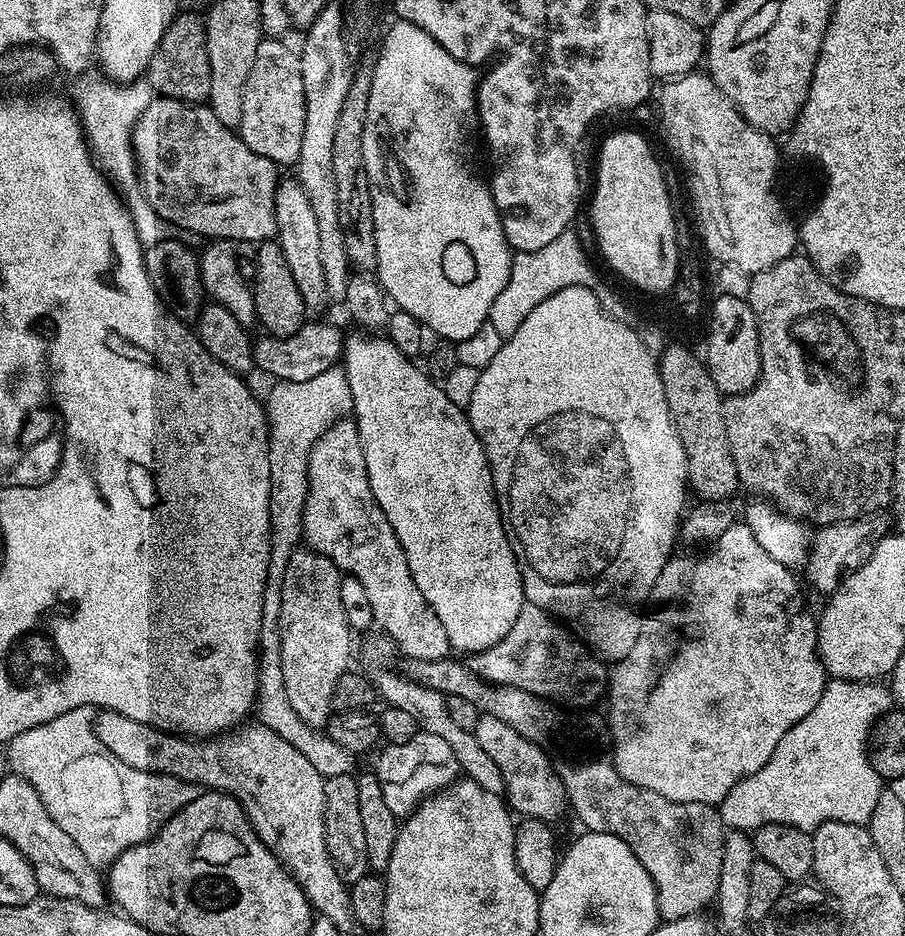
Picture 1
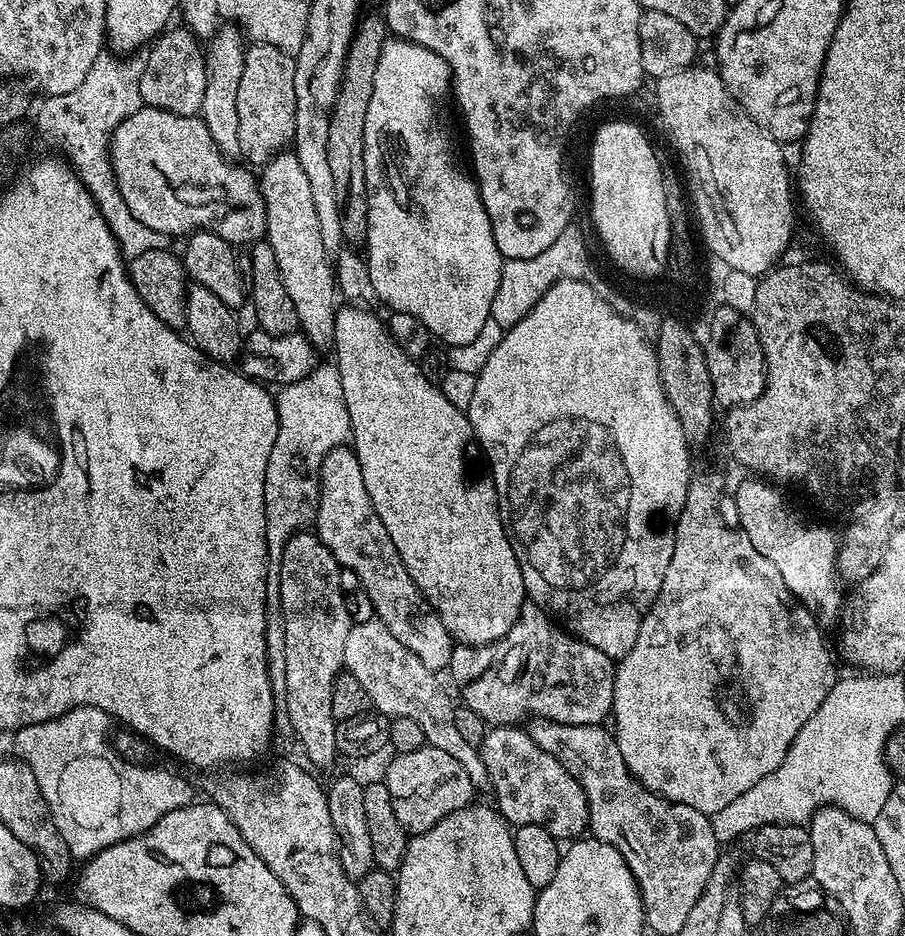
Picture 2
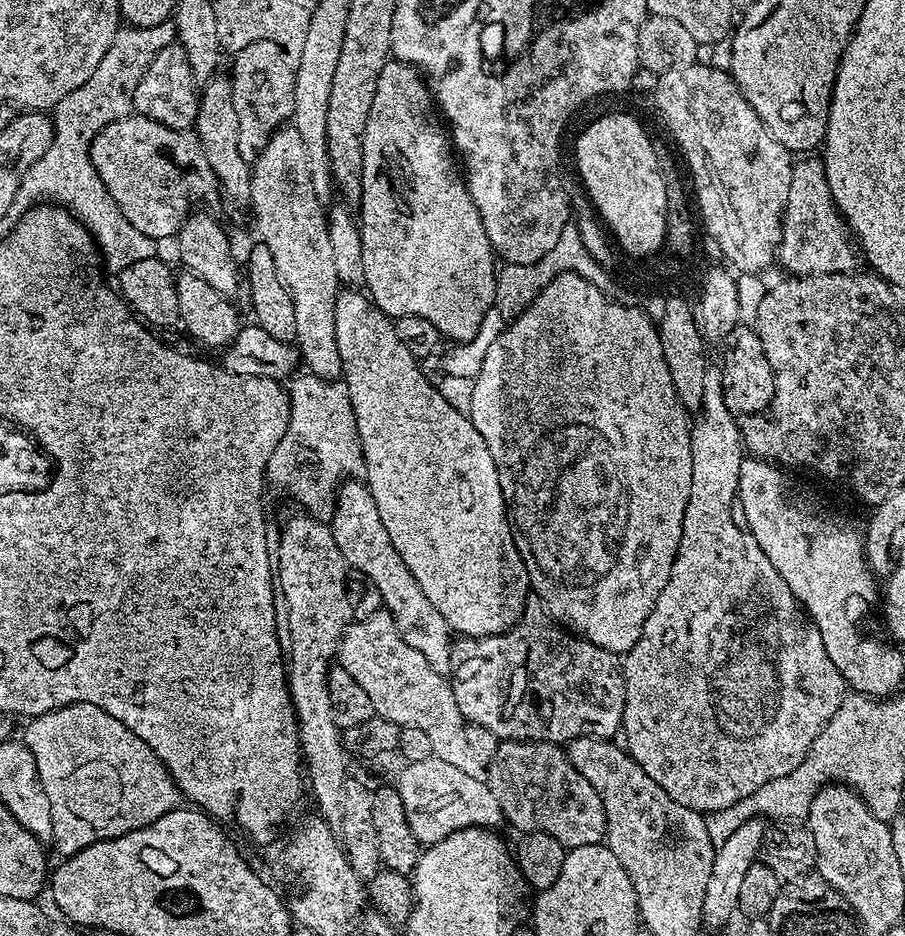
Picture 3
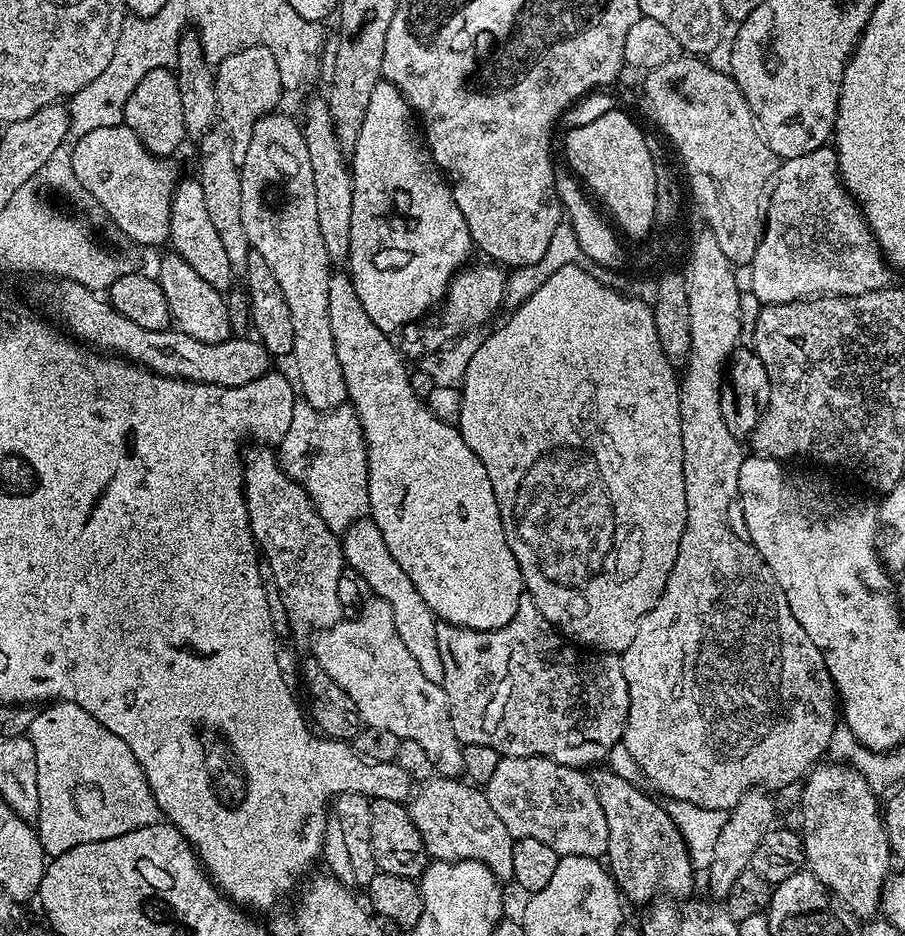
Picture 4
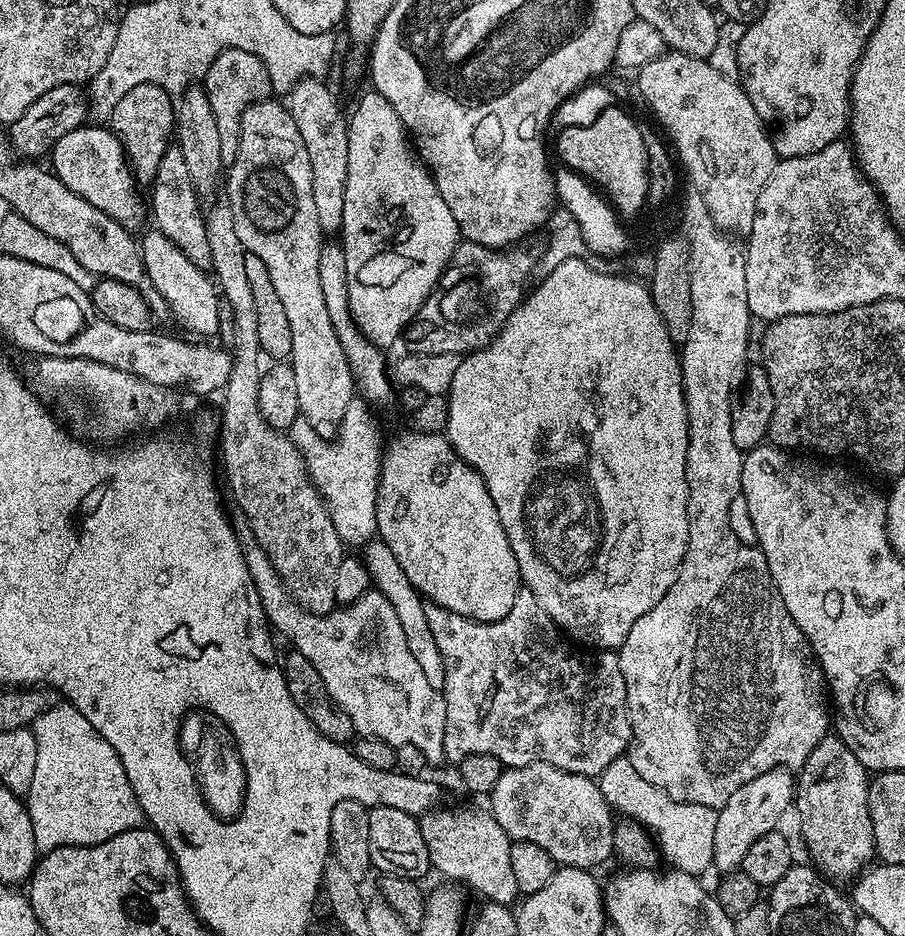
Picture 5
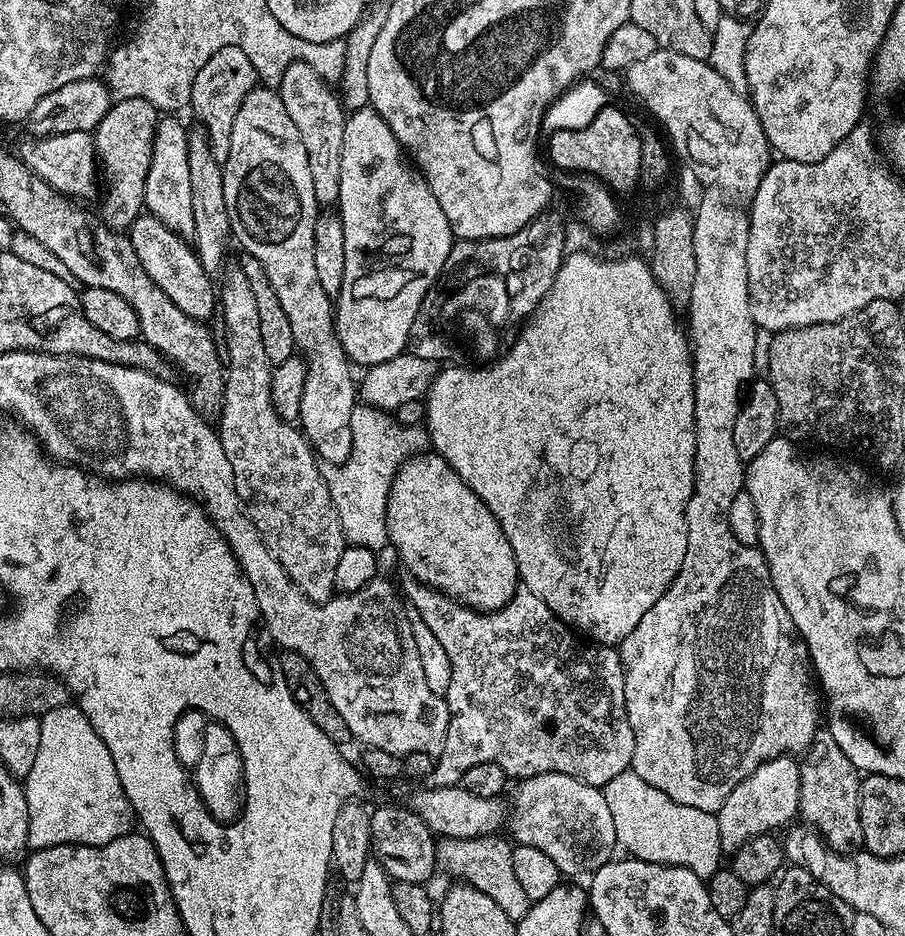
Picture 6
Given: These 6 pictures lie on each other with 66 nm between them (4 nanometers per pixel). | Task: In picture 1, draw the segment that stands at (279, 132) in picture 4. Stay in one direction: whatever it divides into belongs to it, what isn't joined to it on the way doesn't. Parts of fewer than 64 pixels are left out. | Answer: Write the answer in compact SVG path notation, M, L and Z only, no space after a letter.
M295 178L281 179L276 189L275 239L286 258L286 266L290 266L294 286L298 286L298 294L302 294L305 309L322 307L326 304L326 297L322 258L318 247L318 222L314 219L314 212L310 210L310 198L306 198L306 190L302 190L300 181Z

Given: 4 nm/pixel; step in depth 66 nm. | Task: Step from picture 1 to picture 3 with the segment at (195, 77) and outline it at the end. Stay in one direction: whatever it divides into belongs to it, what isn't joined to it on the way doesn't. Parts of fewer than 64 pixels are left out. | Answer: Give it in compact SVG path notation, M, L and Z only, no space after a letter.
M176 42L158 50L142 82L138 82L138 90L134 90L132 106L135 115L145 116L174 130L188 130L195 125L199 105L198 85L192 78L187 54Z

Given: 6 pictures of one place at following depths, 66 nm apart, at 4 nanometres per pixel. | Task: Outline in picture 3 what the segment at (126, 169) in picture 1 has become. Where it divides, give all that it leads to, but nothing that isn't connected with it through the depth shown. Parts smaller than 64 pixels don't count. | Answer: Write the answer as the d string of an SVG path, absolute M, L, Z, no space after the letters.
M171 19L145 28L122 26L116 31L110 50L106 50L102 62L98 62L98 70L94 70L78 90L66 94L66 98L56 104L51 113L54 138L50 148L22 178L18 194L14 194L14 202L8 211L9 221L19 220L29 208L41 202L55 202L67 208L88 229L96 241L103 267L108 267L112 274L119 274L126 270L126 266L134 266L134 262L142 262L142 258L157 255L157 241L142 234L142 230L134 230L110 198L106 186L102 186L92 165L90 150L96 135L110 126L110 122L133 115L132 99L134 90L138 90L138 82L142 82L158 50L170 46L176 39L176 27Z

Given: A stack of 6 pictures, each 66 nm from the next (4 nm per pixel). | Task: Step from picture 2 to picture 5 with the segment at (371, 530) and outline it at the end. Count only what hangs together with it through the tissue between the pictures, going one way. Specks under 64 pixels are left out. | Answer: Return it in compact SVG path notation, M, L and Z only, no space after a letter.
M372 538L363 545L362 551L364 551L362 561L371 580L371 587L385 595L387 602L394 606L394 611L398 614L398 619L402 624L402 631L406 636L410 653L418 662L423 677L426 678L430 686L440 690L444 678L443 660L438 652L438 645L434 642L433 635L430 634L425 597L414 581L406 578L406 570L402 570L402 566L398 566L398 558L394 558L394 550L390 550L390 546L386 546L384 540Z

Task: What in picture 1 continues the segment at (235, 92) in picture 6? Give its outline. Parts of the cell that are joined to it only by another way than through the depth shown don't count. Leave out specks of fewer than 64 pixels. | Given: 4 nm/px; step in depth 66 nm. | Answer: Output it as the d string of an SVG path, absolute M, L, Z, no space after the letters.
M280 38L261 39L254 67L242 94L242 118L238 134L262 158L270 158L278 166L295 165L302 150L302 129L306 126L306 90L302 88L300 54Z

